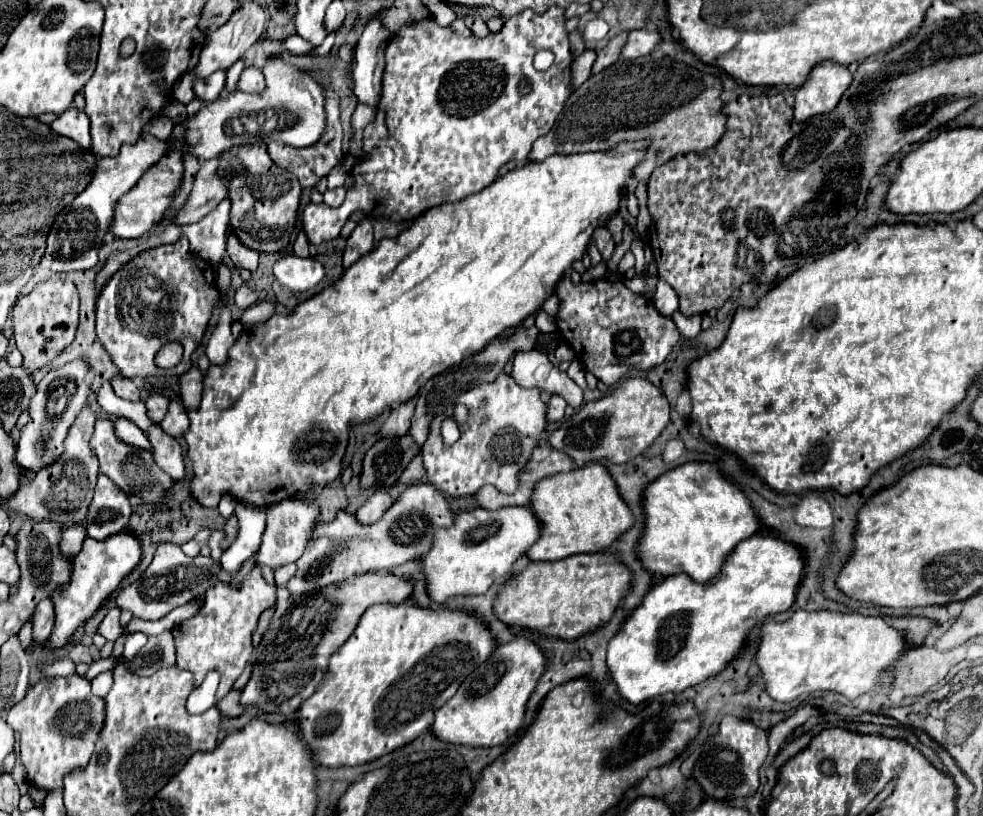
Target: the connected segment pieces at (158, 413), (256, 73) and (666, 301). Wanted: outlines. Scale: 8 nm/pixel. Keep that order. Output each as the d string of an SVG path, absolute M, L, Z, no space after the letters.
M149 395L145 399L145 405L147 405L147 415L155 421L155 423L161 423L167 415L167 407L169 407L169 399L163 397L163 395Z
M245 67L245 71L241 73L241 79L239 79L237 87L243 93L259 93L259 91L263 91L263 87L265 87L263 73L257 67Z
M659 281L657 291L653 295L653 303L661 315L671 317L675 311L679 311L679 297L675 295L675 289L669 283Z

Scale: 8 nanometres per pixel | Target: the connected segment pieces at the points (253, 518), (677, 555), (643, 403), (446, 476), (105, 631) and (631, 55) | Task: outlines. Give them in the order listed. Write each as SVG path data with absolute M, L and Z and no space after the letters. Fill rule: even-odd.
M237 503L235 515L238 519L239 535L237 541L221 557L221 565L229 573L235 573L241 563L259 549L265 527L265 507Z
M691 461L657 477L645 489L645 533L637 553L655 575L687 573L697 583L707 583L723 569L723 559L735 551L739 541L761 529L749 497L729 481L717 463Z
M643 377L625 379L611 395L587 403L579 413L565 419L561 427L549 435L549 443L567 453L577 467L585 467L599 459L625 463L641 455L669 425L671 407L665 393Z
M501 371L495 377L495 381L481 383L479 387L465 391L459 397L459 401L469 407L469 421L461 429L459 441L453 445L445 445L439 435L439 421L433 421L431 429L429 429L429 437L427 437L425 445L421 447L421 457L423 457L423 467L427 471L427 481L451 497L473 497L473 495L477 495L477 491L483 485L495 485L501 491L515 491L515 487L519 485L519 475L523 471L523 465L527 461L531 461L535 445L545 435L547 419L545 419L545 403L541 399L541 391L539 389L523 389L513 381L511 375ZM481 401L487 403L485 409L483 409Z
M113 607L107 617L103 619L103 623L99 625L99 633L107 639L107 641L115 641L121 633L123 633L123 625L119 623L119 609Z
M639 29L631 31L627 45L623 47L623 59L637 59L643 55L649 55L657 45L661 43L661 31L659 29Z

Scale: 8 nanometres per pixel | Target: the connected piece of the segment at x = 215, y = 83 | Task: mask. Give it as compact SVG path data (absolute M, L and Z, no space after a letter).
M219 69L215 71L213 75L209 75L207 79L201 79L201 81L195 81L195 93L197 93L197 99L203 99L203 101L215 101L221 97L223 89L225 89L225 79L227 79L227 69Z

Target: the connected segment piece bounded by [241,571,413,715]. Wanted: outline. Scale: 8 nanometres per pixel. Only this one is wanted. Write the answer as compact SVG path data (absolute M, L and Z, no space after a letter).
M371 571L367 575L355 575L355 579L349 579L347 583L337 583L337 585L301 595L281 619L271 621L269 629L263 635L263 641L253 651L255 669L251 673L251 679L247 681L247 685L243 689L241 705L243 707L257 705L265 713L281 713L281 715L289 715L289 713L297 711L299 705L315 693L315 689L319 687L319 683L323 681L323 677L327 673L329 657L345 643L345 639L349 639L353 635L361 615L375 603L403 603L403 601L409 601L411 593L413 593L413 581L411 579L397 577L389 571Z

